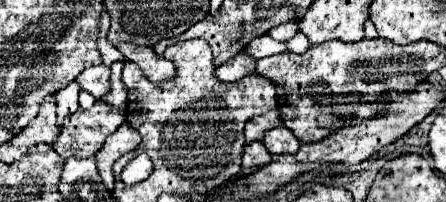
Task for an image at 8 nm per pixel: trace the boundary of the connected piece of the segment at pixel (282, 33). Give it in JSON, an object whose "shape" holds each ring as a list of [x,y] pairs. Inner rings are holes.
{"shape":[[[290,20],[290,22],[286,22],[286,24],[278,24],[278,26],[270,28],[268,36],[272,36],[274,40],[280,40],[280,42],[286,42],[286,40],[290,40],[296,32],[298,32],[298,24],[296,24],[294,20]]]}

